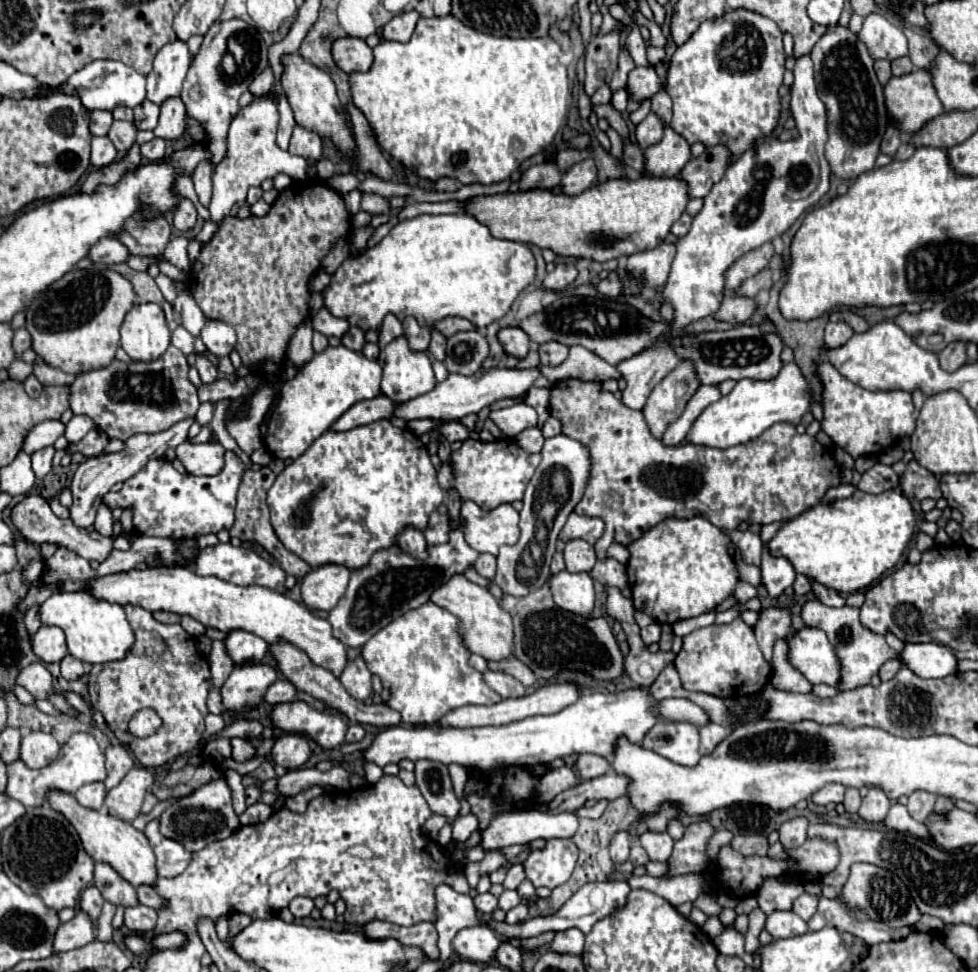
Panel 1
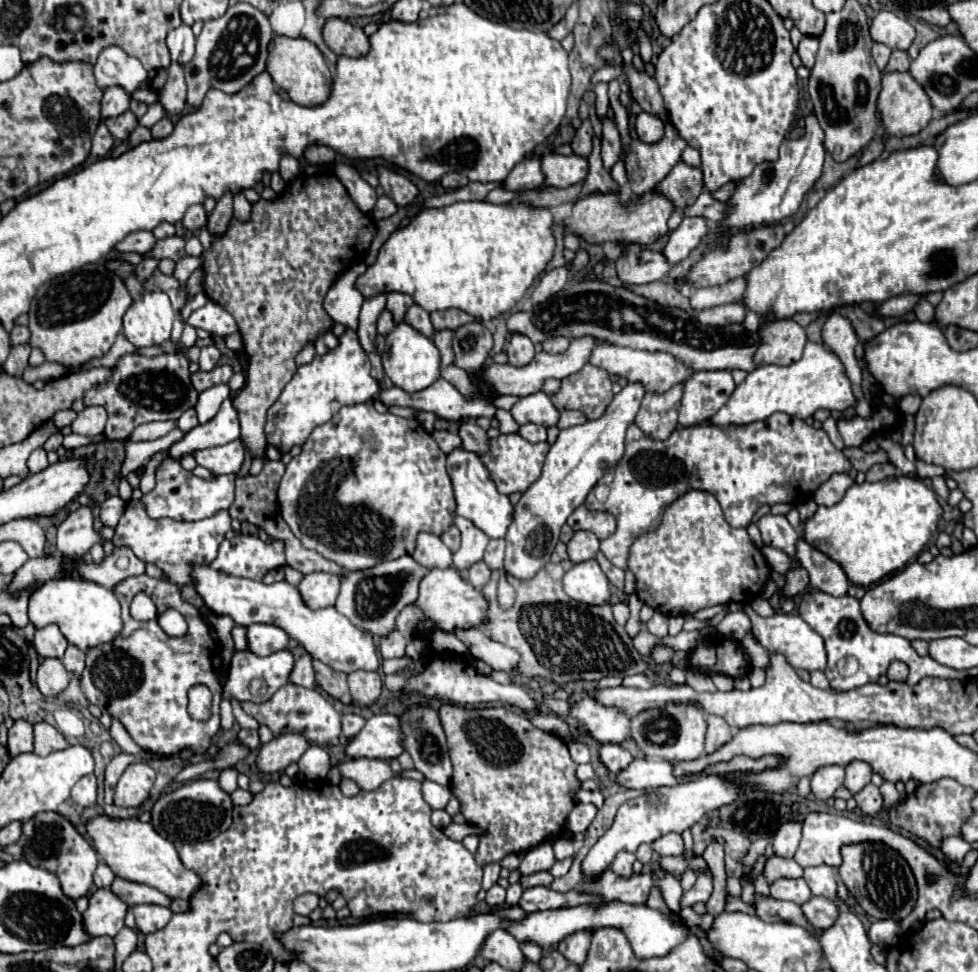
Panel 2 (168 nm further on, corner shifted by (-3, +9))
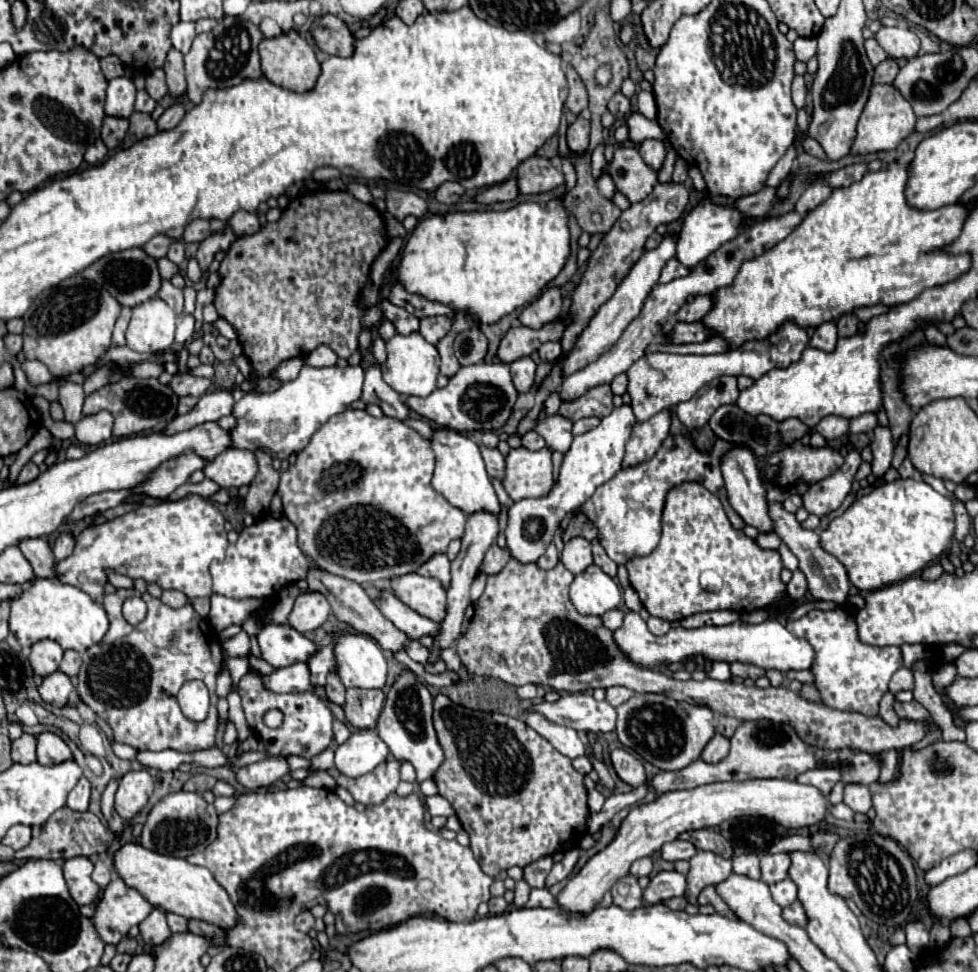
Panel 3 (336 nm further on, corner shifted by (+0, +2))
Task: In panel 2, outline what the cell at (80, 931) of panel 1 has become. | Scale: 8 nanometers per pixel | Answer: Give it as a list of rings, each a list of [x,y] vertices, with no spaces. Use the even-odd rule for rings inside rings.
[[[98,889],[90,897],[88,909],[82,913],[84,931],[88,933],[88,937],[114,937],[124,927],[126,909],[128,905],[112,895],[110,889]]]

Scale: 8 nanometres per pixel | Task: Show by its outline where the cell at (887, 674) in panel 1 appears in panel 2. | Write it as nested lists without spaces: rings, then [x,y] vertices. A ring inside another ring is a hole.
[[[892,661],[892,665],[888,667],[888,679],[890,681],[906,681],[908,677],[908,665],[904,665],[902,661]]]

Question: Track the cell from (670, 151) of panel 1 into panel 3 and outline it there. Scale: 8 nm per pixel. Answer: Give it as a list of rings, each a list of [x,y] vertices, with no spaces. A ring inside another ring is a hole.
[[[619,146],[607,168],[617,190],[627,196],[629,202],[641,202],[657,184],[657,172],[651,170],[637,148]]]

